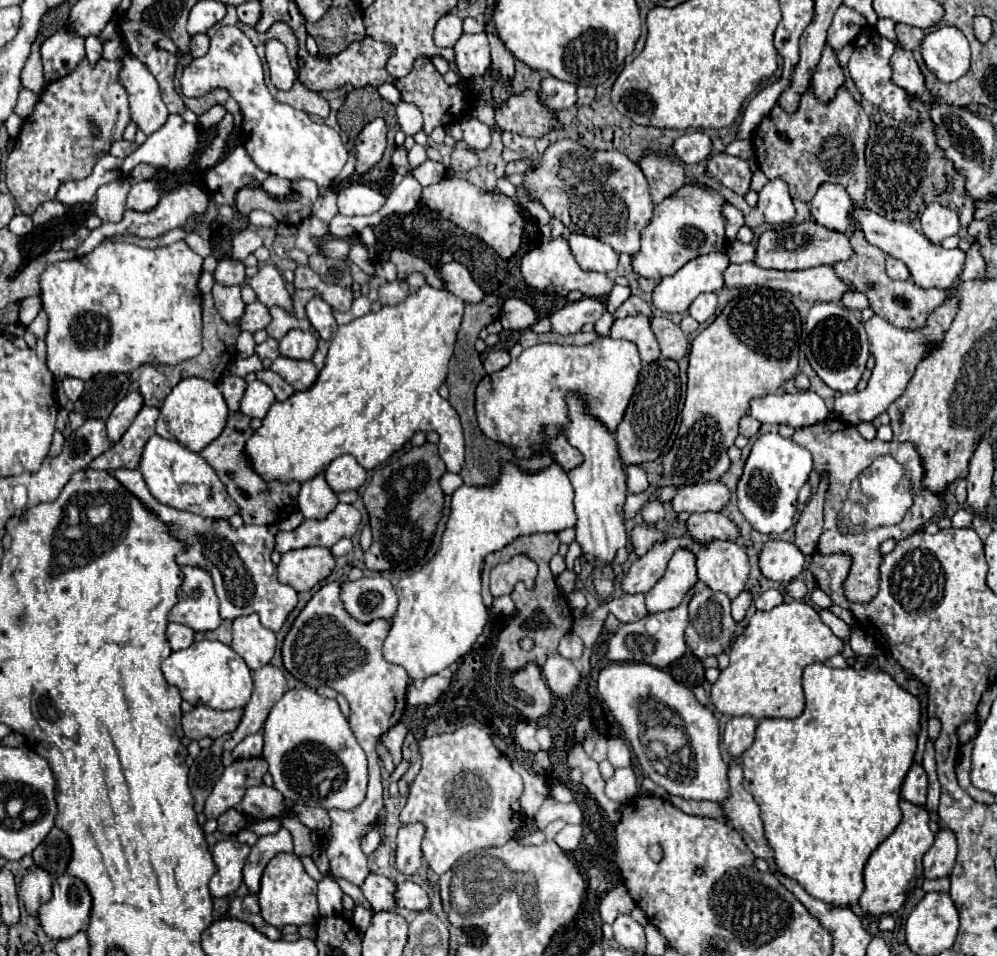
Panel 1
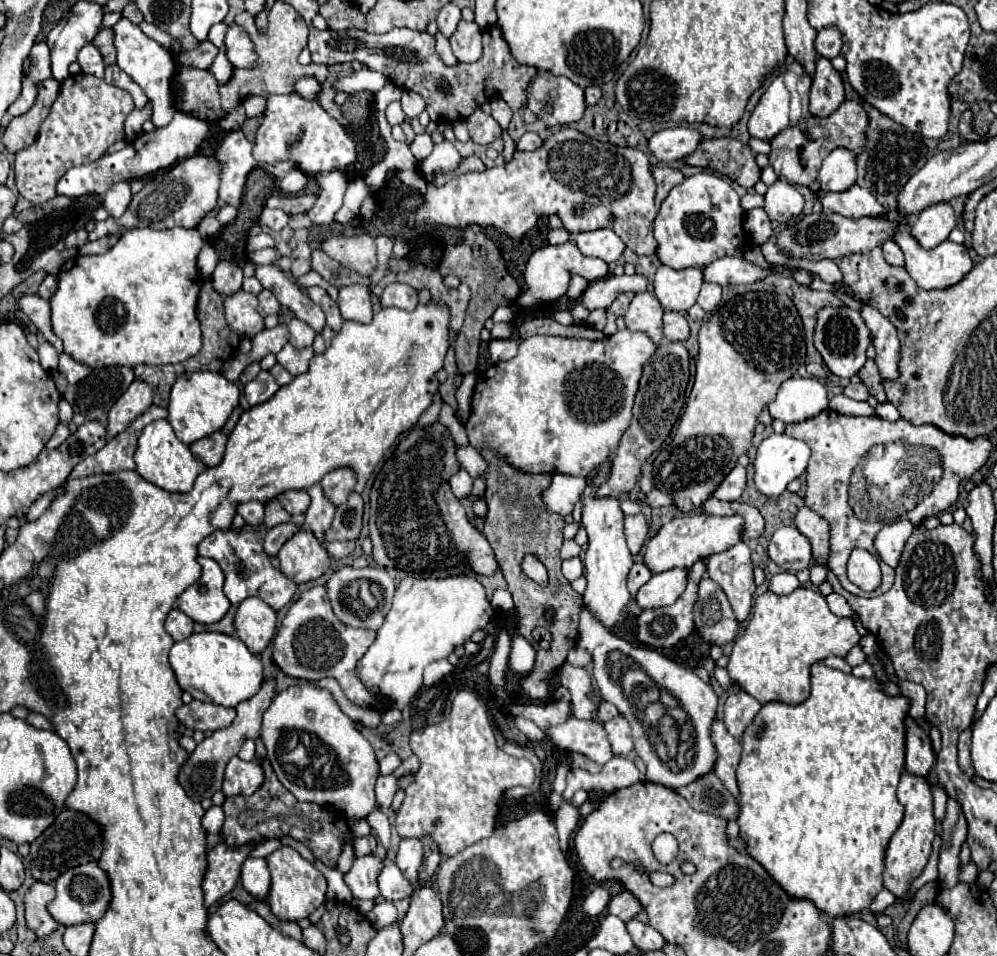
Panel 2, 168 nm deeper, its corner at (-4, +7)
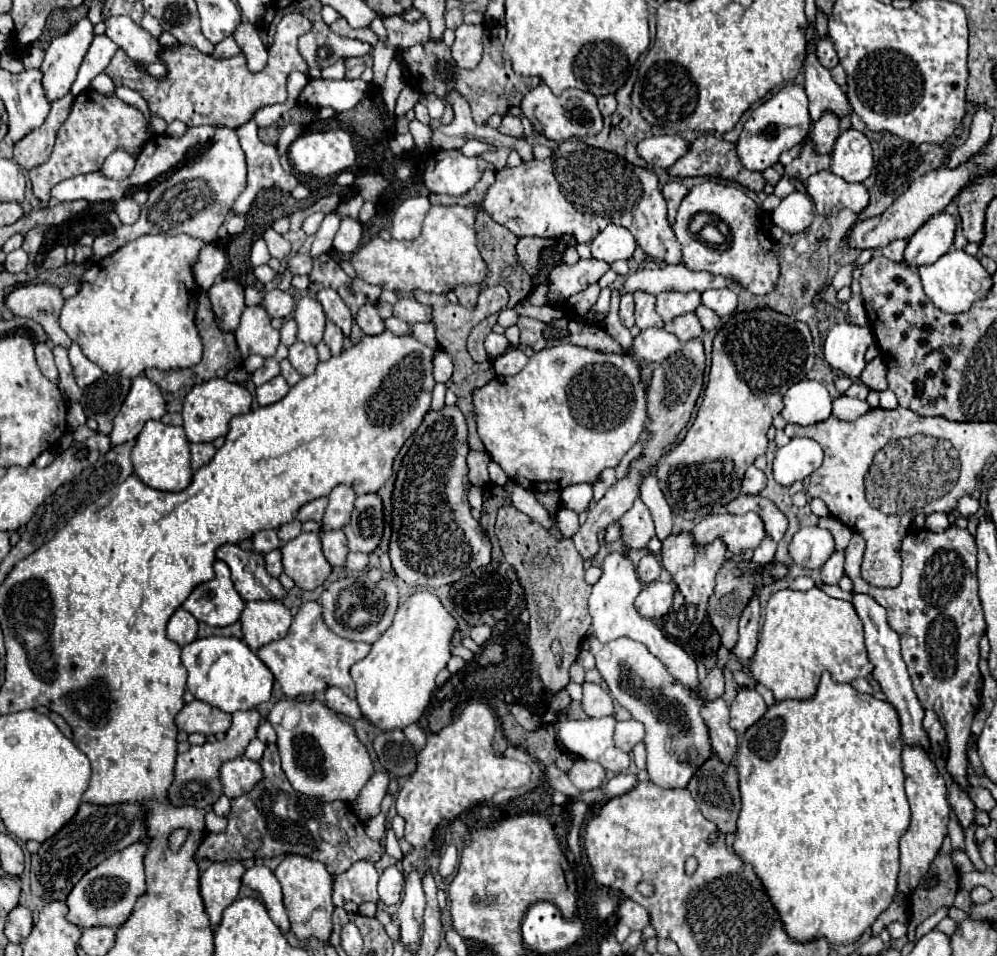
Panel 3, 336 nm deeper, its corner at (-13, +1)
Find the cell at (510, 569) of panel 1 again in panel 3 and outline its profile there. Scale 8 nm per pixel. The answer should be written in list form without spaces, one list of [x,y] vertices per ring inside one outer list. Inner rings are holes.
[[[445,405],[439,411],[429,411],[415,439],[403,457],[403,465],[399,469],[395,491],[393,491],[393,533],[391,533],[391,549],[389,557],[393,563],[393,571],[399,579],[403,579],[409,587],[441,587],[459,581],[463,575],[487,565],[491,561],[491,543],[481,529],[479,521],[471,517],[471,507],[467,503],[469,469],[467,469],[467,425],[465,417],[457,405]]]

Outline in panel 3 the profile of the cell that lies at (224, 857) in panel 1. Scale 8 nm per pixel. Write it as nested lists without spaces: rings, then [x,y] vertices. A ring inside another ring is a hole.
[[[221,861],[211,863],[211,867],[201,875],[199,893],[203,897],[211,929],[217,929],[217,925],[221,923],[223,909],[237,899],[243,873],[245,867],[241,861]]]

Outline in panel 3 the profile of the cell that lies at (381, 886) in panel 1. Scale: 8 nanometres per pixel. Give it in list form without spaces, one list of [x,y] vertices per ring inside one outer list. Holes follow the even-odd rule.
[[[369,861],[353,863],[345,873],[335,875],[333,879],[333,903],[337,907],[353,901],[357,905],[365,901],[379,901],[377,895],[379,873]]]

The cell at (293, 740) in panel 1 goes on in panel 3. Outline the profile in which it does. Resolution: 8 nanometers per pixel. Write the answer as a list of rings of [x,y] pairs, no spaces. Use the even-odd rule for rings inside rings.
[[[283,699],[273,705],[273,709],[267,715],[267,721],[277,731],[277,747],[279,747],[283,771],[289,783],[293,785],[293,789],[299,793],[305,793],[309,797],[319,797],[323,801],[343,799],[351,803],[375,773],[371,757],[365,745],[357,739],[355,729],[345,721],[341,721],[335,715],[335,711],[331,711],[327,705],[321,705],[319,701],[293,703],[293,699]],[[287,701],[295,705],[301,715],[299,723],[293,729],[285,729],[281,725],[283,711],[287,709]]]

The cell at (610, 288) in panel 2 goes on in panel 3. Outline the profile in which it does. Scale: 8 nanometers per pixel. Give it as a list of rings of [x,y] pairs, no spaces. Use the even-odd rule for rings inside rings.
[[[683,263],[679,265],[665,265],[659,269],[639,269],[631,277],[627,277],[625,285],[621,287],[621,293],[633,293],[633,291],[647,291],[653,295],[659,295],[663,291],[707,291],[707,289],[719,289],[729,287],[733,281],[725,279],[721,275],[711,275],[705,271],[689,271]]]

